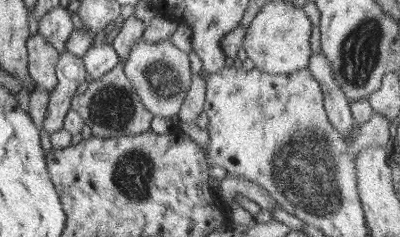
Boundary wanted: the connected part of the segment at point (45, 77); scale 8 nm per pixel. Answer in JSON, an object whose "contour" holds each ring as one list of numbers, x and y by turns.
{"contour":[[30,35,27,40,28,74,38,89,52,93,57,86,56,63,61,54,44,35]]}

